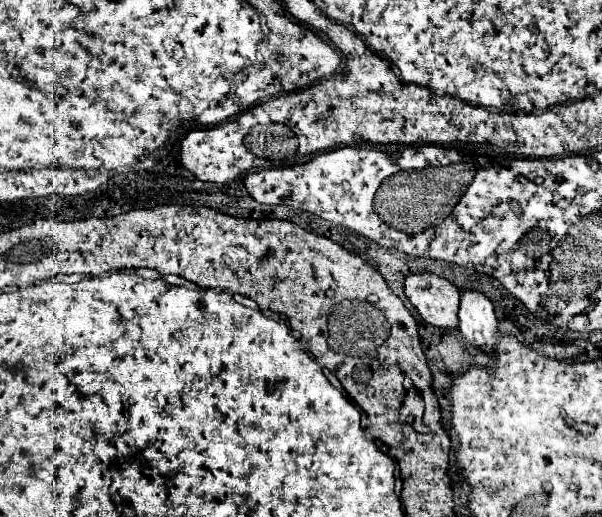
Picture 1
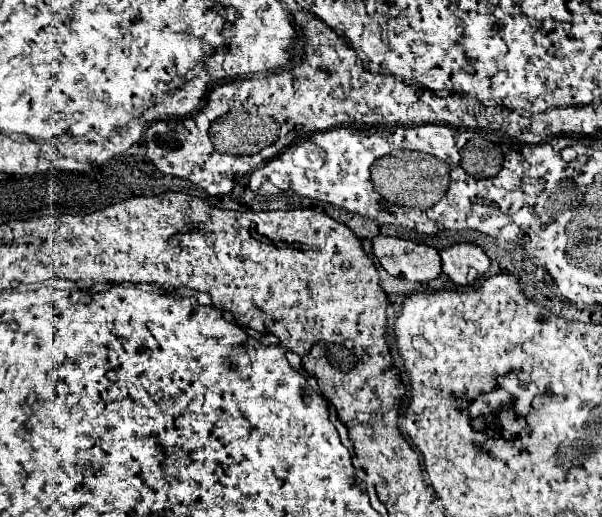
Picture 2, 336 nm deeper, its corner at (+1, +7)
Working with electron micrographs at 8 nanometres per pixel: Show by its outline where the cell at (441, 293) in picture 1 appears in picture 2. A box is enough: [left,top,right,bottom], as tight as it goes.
[373,236,441,282]

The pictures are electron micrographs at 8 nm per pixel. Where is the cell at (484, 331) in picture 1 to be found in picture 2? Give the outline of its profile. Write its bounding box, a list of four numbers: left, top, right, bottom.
[441,242,489,286]

